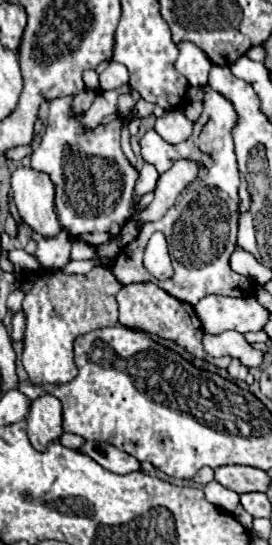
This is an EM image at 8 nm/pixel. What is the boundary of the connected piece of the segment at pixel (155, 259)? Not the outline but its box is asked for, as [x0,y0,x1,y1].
[144,232,174,280]

